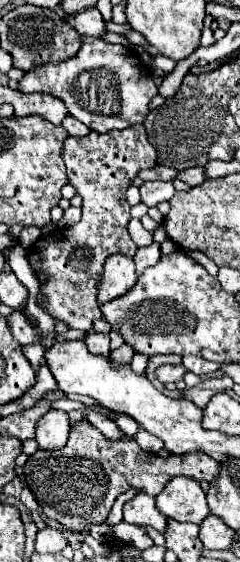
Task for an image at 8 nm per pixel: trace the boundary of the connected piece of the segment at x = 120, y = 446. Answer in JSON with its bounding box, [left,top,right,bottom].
[23,420,221,532]

